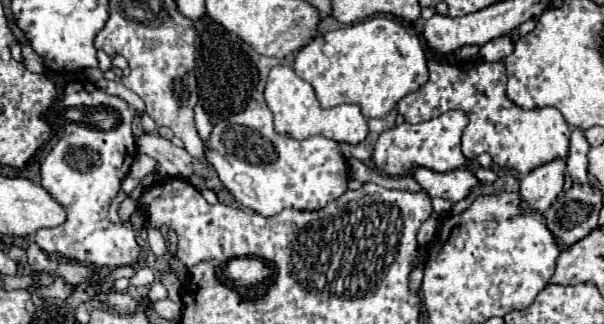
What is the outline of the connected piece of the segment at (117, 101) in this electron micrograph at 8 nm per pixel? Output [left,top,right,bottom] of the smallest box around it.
[37,82,141,268]

